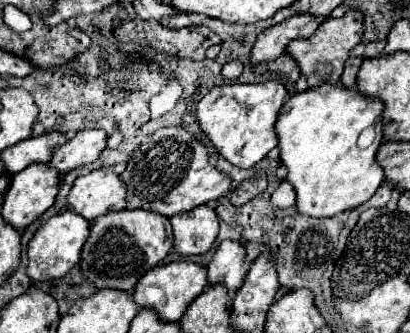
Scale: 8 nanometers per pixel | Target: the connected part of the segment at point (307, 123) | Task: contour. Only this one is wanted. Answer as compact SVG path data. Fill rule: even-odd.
M321 85L307 89L303 93L291 95L279 109L275 123L275 133L281 149L281 165L287 169L285 181L289 181L297 193L297 211L311 217L335 217L341 211L351 211L373 197L373 193L383 183L383 169L375 161L377 147L381 145L381 133L377 133L373 145L367 151L358 147L361 133L381 121L383 105L371 97L361 95L355 89L345 89L341 85Z

